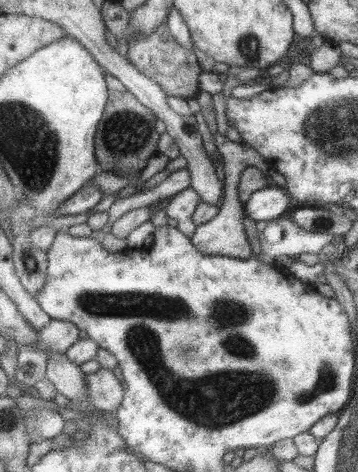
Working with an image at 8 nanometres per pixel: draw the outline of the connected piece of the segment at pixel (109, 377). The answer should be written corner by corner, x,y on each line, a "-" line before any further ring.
99,367
99,370
86,374
85,380
88,402
93,409
113,412
120,407
124,397
123,384
111,369

